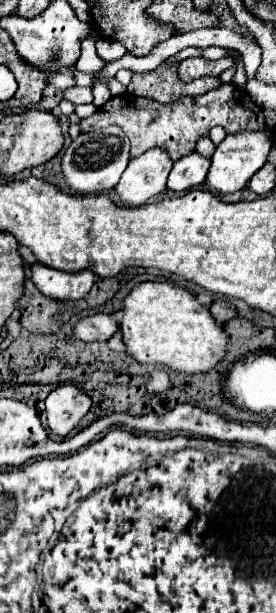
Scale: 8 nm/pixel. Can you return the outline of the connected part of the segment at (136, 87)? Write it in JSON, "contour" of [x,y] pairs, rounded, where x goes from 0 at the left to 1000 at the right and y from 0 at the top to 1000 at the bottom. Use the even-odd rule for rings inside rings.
{"contour":[[[601,98],[565,114],[522,121],[478,117],[464,150],[493,157],[565,160],[572,166],[623,166],[652,157],[725,157],[790,140],[797,140],[790,127],[710,127],[696,134],[667,134],[645,124],[645,101],[616,104]]]}

